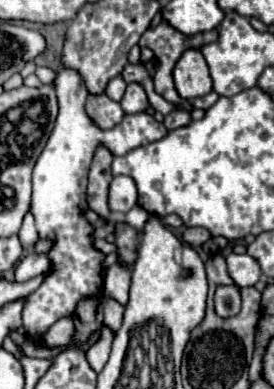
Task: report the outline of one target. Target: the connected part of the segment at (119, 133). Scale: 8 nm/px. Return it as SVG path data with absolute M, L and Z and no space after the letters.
M60 69L56 79L54 79L54 91L58 97L58 105L60 105L60 113L54 125L54 131L50 133L50 139L42 151L42 155L36 161L34 173L32 173L32 207L30 213L36 219L36 229L40 239L50 239L52 247L50 247L50 269L46 279L42 281L42 285L24 297L24 309L22 309L22 323L24 323L24 331L26 337L30 339L40 339L44 337L44 333L62 317L72 317L76 305L82 299L98 299L100 291L102 291L102 281L104 281L104 259L106 253L102 253L100 249L94 247L94 227L92 223L86 219L86 211L88 201L86 201L86 185L88 185L88 169L90 169L90 157L94 155L96 145L104 145L114 156L126 155L130 149L148 145L150 141L158 141L166 135L166 127L164 123L156 121L152 115L148 113L132 113L132 115L124 115L124 119L113 129L102 131L100 127L96 127L96 123L90 119L90 115L86 113L86 85L82 85L82 77L78 77L78 73L74 73L72 69Z

